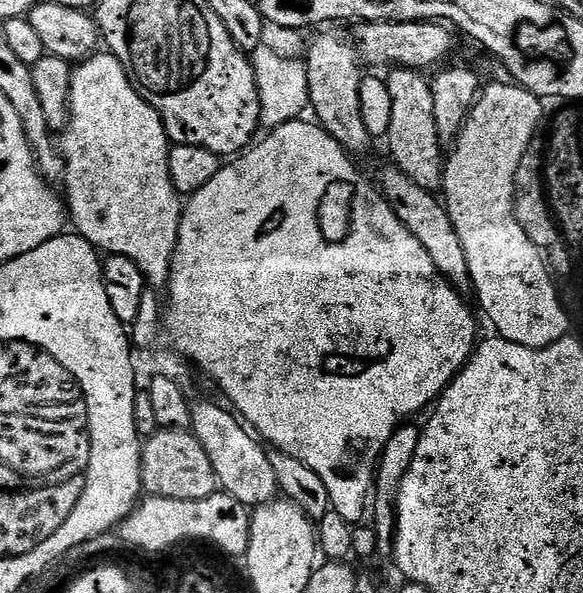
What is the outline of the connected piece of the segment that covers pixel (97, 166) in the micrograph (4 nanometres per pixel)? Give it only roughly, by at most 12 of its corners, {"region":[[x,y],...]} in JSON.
{"region":[[115,56],[73,67],[68,218],[168,284],[169,134]]}

